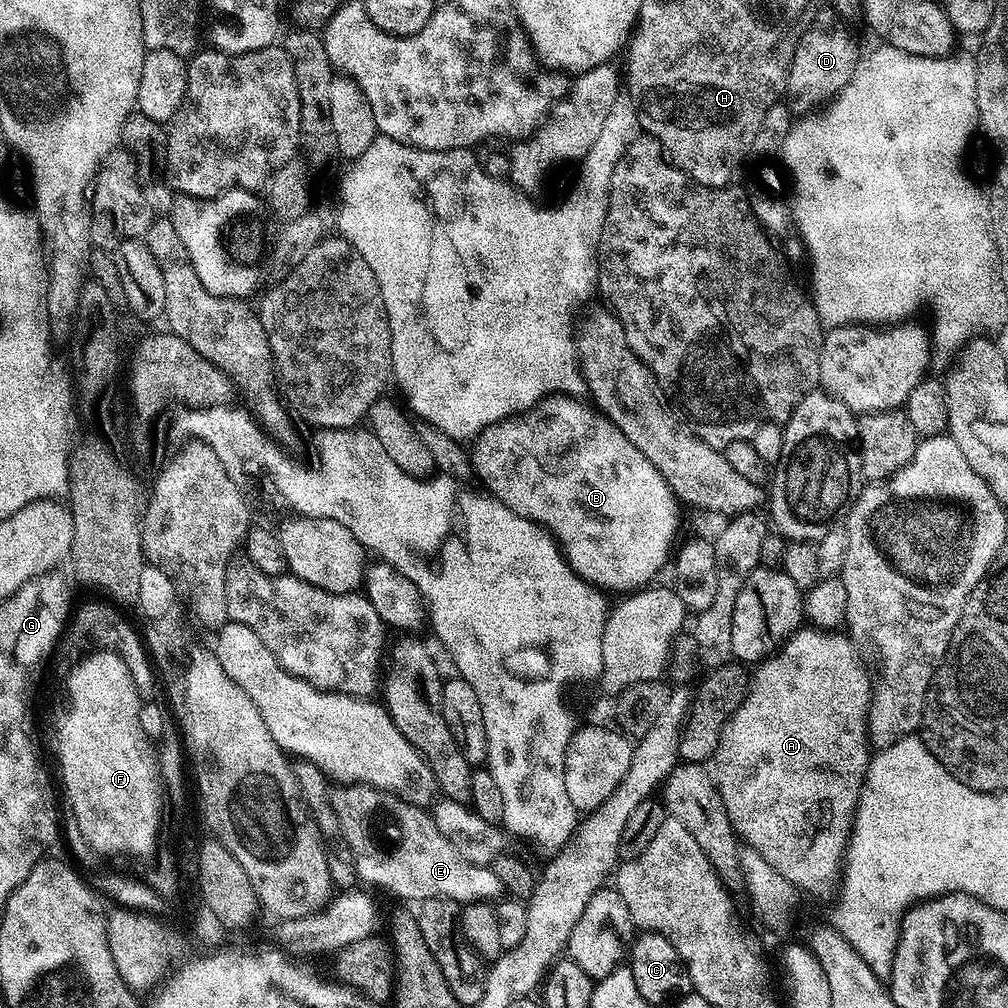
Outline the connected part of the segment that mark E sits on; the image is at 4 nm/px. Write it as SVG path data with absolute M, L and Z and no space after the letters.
M340 784L331 789L330 795L340 835L361 885L372 890L381 888L400 900L442 898L461 906L479 900L492 902L501 895L498 874L492 867L471 864L440 833L425 809L365 784Z

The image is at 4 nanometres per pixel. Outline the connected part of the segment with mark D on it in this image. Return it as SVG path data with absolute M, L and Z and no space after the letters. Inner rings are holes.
M817 23L807 28L794 50L794 62L790 66L788 75L787 99L792 99L791 107L797 108L800 114L808 114L819 104L827 105L835 101L842 89L850 82L858 63L856 44L852 36L840 24ZM809 111L809 112L808 112Z

